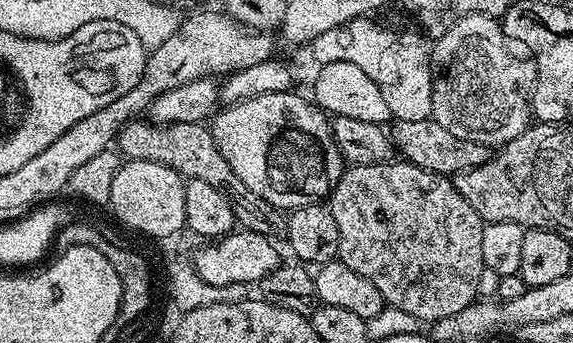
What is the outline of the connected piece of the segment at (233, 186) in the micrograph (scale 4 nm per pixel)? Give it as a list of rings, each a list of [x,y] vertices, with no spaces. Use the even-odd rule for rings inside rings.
[[[133,120],[120,129],[115,145],[125,159],[166,164],[166,168],[178,172],[185,180],[197,178],[218,188],[218,192],[222,192],[230,200],[237,223],[245,230],[271,235],[272,230],[285,229],[285,215],[277,207],[250,192],[250,188],[246,188],[246,184],[242,184],[238,176],[234,176],[230,164],[226,164],[222,152],[218,152],[218,144],[214,144],[211,129],[204,122],[161,126],[151,120]]]

